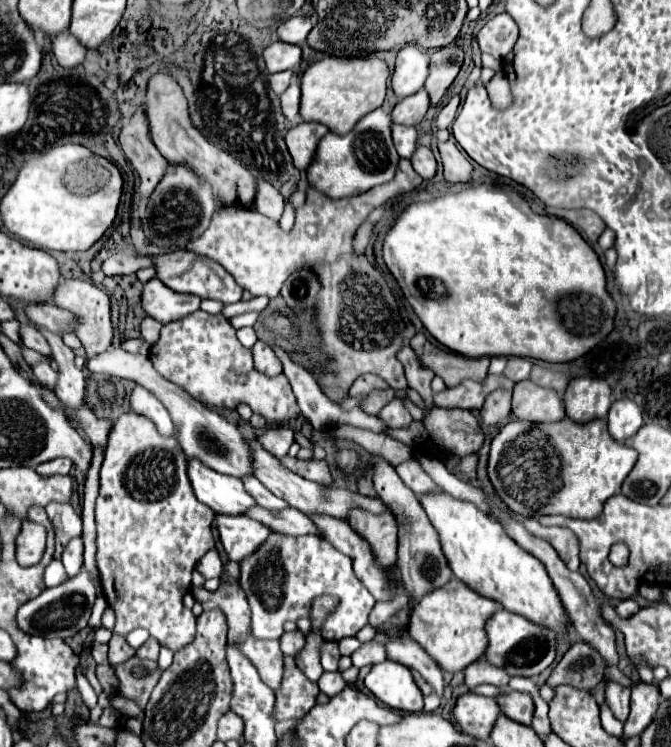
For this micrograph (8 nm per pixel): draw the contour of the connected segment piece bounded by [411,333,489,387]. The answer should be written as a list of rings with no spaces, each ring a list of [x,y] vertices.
[[[417,333],[411,339],[411,347],[419,355],[423,365],[433,369],[435,375],[439,375],[447,387],[455,387],[463,379],[483,381],[487,375],[489,357],[469,359],[453,351],[441,351],[441,347],[433,345],[423,333]]]

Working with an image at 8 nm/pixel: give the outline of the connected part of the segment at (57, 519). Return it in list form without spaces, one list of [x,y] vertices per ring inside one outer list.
[[[49,503],[49,507],[45,507],[45,511],[55,527],[55,537],[57,537],[55,559],[61,559],[61,553],[63,553],[67,541],[81,535],[81,517],[75,513],[71,503]]]

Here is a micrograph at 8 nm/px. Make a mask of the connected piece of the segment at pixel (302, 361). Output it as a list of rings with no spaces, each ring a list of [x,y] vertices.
[[[401,159],[395,177],[389,183],[377,185],[355,197],[333,201],[309,187],[307,201],[297,209],[295,225],[287,233],[279,231],[279,223],[265,219],[257,211],[245,207],[223,207],[213,215],[209,229],[199,239],[187,243],[185,249],[221,263],[243,289],[249,289],[251,295],[267,295],[271,299],[277,297],[283,281],[291,273],[309,267],[317,279],[321,279],[315,321],[321,339],[319,353],[327,363],[317,367],[311,357],[301,351],[289,353],[291,361],[309,369],[331,401],[339,401],[353,381],[365,373],[373,373],[385,379],[394,390],[404,391],[408,385],[397,351],[403,347],[401,333],[405,331],[405,323],[383,273],[369,265],[365,255],[353,253],[353,237],[375,207],[417,189],[421,181],[423,179],[415,173],[411,161]]]

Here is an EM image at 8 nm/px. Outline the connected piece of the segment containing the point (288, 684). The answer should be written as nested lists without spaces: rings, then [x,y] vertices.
[[[285,657],[283,663],[285,671],[281,687],[275,691],[273,719],[301,719],[315,705],[319,687],[315,681],[305,679],[305,675],[297,669],[293,657]]]

